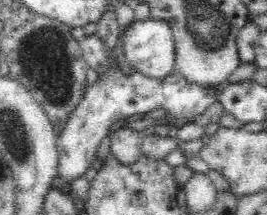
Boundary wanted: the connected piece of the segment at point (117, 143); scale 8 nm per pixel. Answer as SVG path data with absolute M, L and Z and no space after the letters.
M122 123L110 131L109 150L122 164L132 164L142 154L142 134Z

